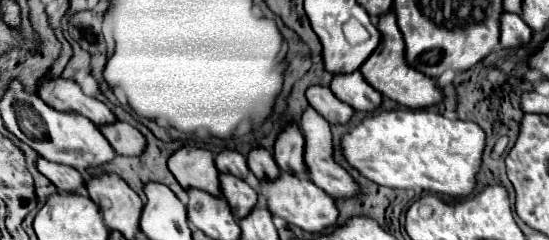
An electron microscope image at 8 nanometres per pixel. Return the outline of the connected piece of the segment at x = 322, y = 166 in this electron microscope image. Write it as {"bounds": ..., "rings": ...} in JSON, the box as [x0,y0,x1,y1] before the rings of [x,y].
{"bounds":[300,107,362,199],"rings":[[[308,107],[300,119],[302,131],[304,131],[304,139],[306,139],[306,151],[304,151],[304,159],[308,165],[308,177],[320,187],[324,189],[330,197],[334,199],[350,199],[350,197],[358,197],[362,187],[360,183],[334,159],[334,147],[332,147],[332,131],[328,121],[318,115],[312,107]]]}

